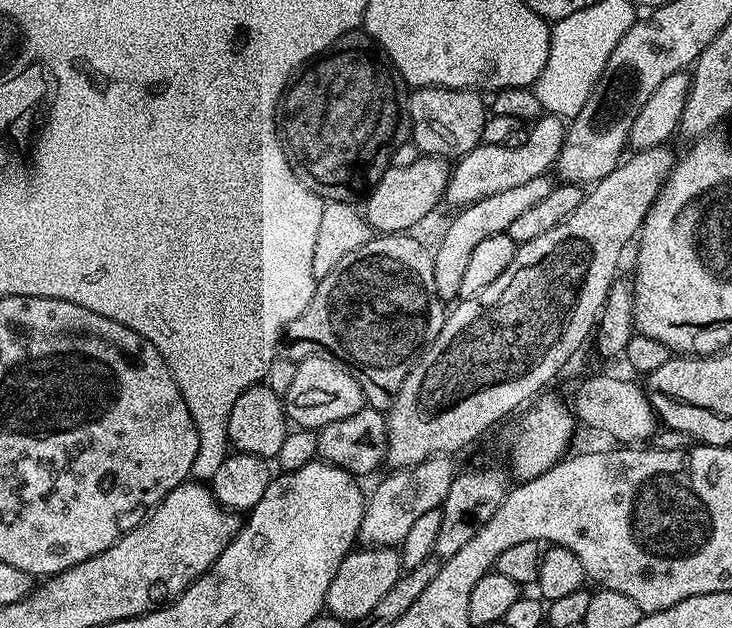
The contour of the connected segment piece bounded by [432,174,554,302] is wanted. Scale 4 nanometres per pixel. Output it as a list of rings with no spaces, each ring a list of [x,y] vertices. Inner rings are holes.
[[[545,174],[523,183],[522,186],[511,187],[510,190],[503,190],[502,193],[483,197],[480,201],[474,201],[467,207],[461,207],[455,213],[457,216],[449,222],[448,229],[445,230],[444,237],[440,240],[440,249],[435,249],[432,257],[436,292],[440,295],[441,300],[452,302],[459,297],[462,274],[466,271],[466,266],[470,262],[470,253],[478,247],[478,242],[482,242],[482,238],[490,238],[499,232],[507,232],[510,222],[520,217],[528,207],[546,198],[546,194],[550,194],[553,186],[553,177]]]

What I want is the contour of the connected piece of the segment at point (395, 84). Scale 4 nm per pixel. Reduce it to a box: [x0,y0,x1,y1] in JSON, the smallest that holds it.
[278,30,410,202]

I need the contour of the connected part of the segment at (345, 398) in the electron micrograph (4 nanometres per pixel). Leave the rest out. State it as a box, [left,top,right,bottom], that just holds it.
[282,355,366,430]

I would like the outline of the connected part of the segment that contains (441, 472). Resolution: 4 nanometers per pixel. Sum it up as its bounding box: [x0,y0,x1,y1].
[359,456,456,547]

